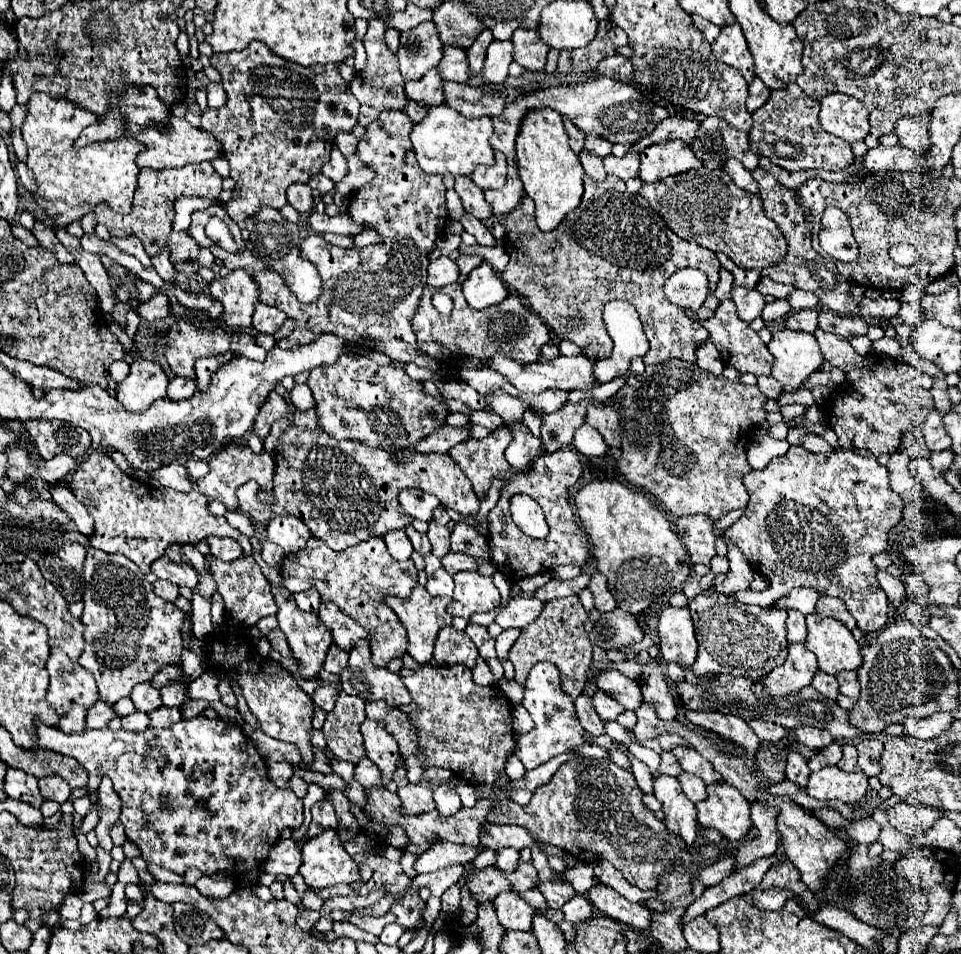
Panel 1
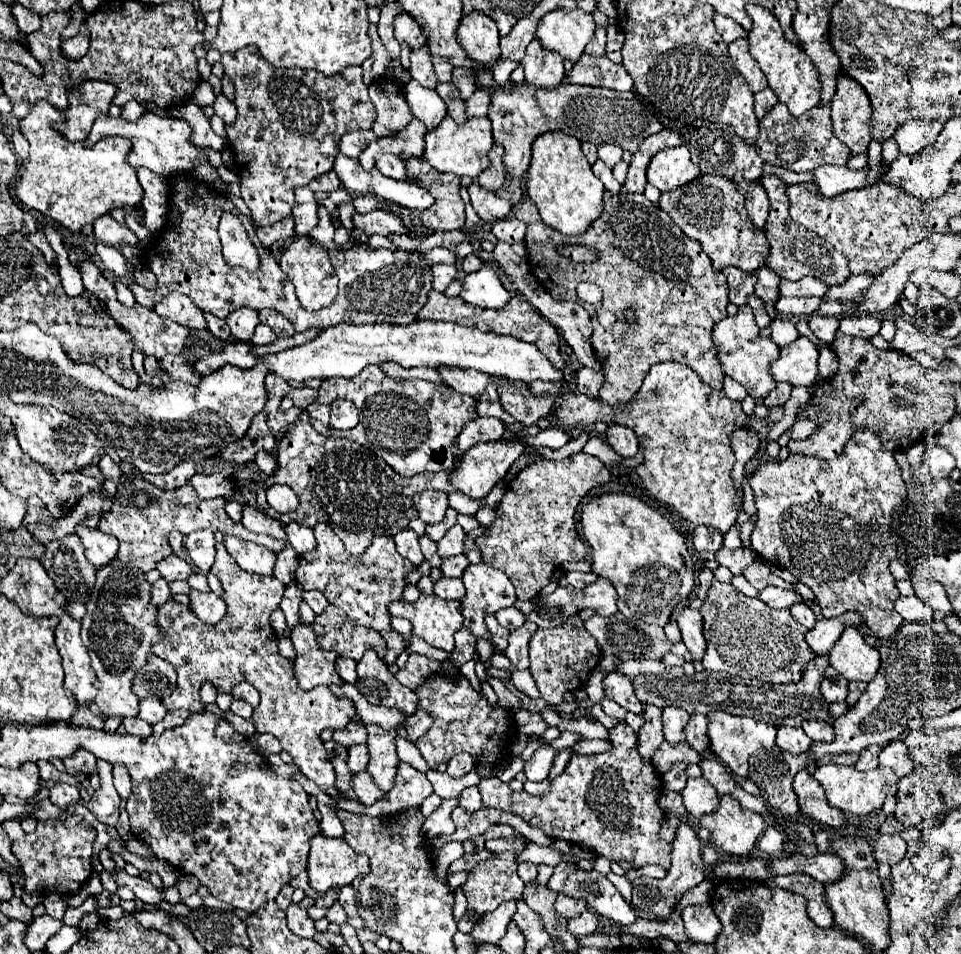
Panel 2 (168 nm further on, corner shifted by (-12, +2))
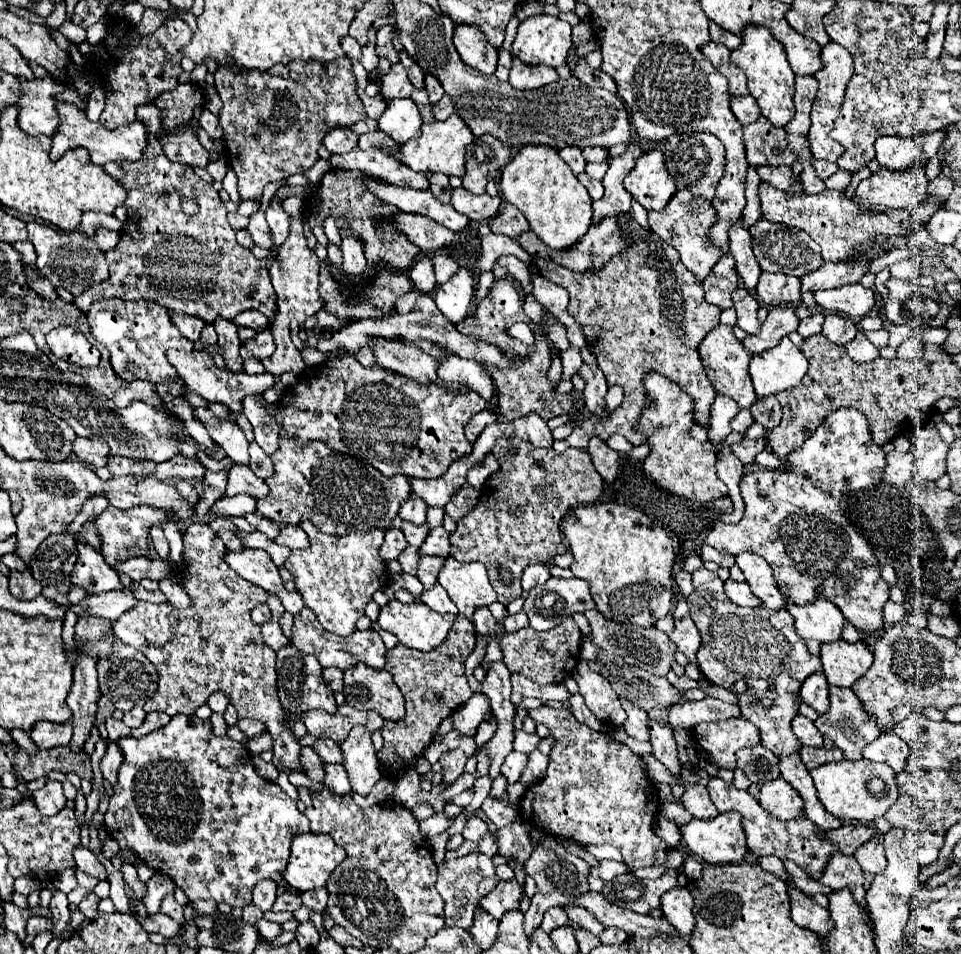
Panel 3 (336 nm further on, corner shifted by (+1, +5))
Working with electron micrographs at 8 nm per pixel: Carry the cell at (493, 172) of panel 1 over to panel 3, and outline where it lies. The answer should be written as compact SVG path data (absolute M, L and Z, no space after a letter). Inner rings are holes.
M492 134L474 138L466 150L466 174L462 176L464 188L472 194L484 194L486 184L502 172L510 156L512 150L502 146Z

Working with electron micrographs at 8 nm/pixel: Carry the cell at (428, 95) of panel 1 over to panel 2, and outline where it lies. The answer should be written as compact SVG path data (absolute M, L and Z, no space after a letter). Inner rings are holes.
M409 81L409 85L405 87L405 101L409 103L413 117L423 121L427 131L435 129L445 117L447 107L443 99L435 91L421 87L417 81Z

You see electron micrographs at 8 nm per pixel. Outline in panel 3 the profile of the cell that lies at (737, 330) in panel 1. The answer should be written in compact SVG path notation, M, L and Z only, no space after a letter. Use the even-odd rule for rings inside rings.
M718 324L716 328L712 328L704 336L704 340L700 342L698 352L700 352L700 360L704 364L708 380L714 384L714 388L720 394L726 394L726 396L734 398L740 404L740 408L750 408L756 402L754 386L752 386L752 380L750 380L750 374L748 374L748 364L750 364L752 354L734 336L734 326L730 326L730 324Z

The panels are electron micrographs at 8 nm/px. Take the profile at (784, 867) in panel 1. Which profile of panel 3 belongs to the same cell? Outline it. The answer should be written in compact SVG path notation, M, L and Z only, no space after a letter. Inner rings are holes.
M790 884L790 906L792 906L790 916L800 928L808 928L818 936L828 936L828 930L832 930L828 910L816 904L812 896L804 894L794 884Z

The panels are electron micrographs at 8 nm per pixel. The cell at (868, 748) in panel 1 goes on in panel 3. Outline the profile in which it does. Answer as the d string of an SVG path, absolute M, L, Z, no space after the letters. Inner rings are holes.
M882 732L874 742L864 748L864 758L872 762L886 762L896 774L900 774L910 756L910 748L892 732Z

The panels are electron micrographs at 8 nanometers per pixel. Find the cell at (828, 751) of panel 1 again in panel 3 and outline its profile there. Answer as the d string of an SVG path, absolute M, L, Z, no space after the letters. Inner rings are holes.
M802 746L800 748L800 758L804 762L804 766L808 770L816 768L816 766L822 766L822 764L828 764L828 762L838 762L842 760L842 750L840 748L806 748Z

